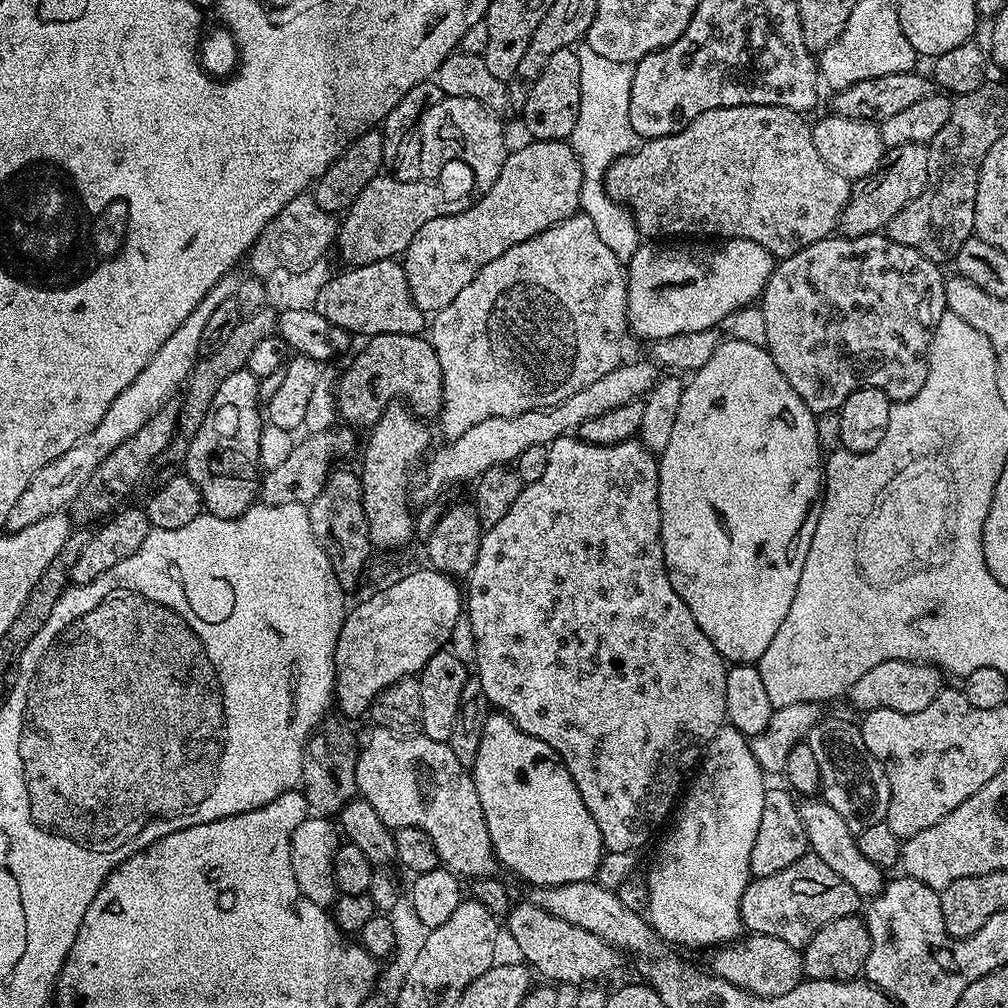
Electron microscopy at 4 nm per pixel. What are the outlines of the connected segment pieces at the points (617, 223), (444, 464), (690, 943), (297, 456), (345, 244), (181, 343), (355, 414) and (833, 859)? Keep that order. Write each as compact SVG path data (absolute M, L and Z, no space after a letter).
M586 46L577 47L575 51L578 54L578 62L582 66L582 102L578 110L578 122L572 131L570 143L582 166L580 212L586 218L590 218L590 222L594 222L594 230L598 230L598 238L602 238L602 242L606 242L606 246L610 246L610 250L614 250L614 254L621 262L626 262L632 257L634 250L640 247L642 237L636 228L636 221L632 219L632 213L625 205L610 198L604 179L613 162L623 156L629 156L638 147L636 131L634 126L630 126L630 86L632 85L633 65L610 62L610 58L602 58L602 54L594 54L594 50L590 50Z
M648 358L630 360L621 362L614 370L610 370L610 374L602 374L602 378L578 390L578 394L570 394L570 398L562 398L562 402L554 406L526 410L517 416L486 418L486 422L478 422L478 426L470 426L466 434L441 443L441 448L437 447L427 457L423 469L424 481L420 484L421 494L432 498L435 492L451 484L458 484L462 480L475 481L476 477L490 470L490 466L511 465L522 454L522 450L527 450L529 446L553 444L560 436L575 433L580 424L589 418L598 418L598 414L606 414L606 410L618 410L618 406L626 406L634 399L647 396L658 379L657 365Z
M725 726L720 728L718 734L708 743L695 776L696 781L693 782L692 789L690 784L683 793L682 803L679 805L680 813L678 808L675 813L676 821L674 816L671 821L672 829L669 830L664 845L657 850L656 857L652 860L652 869L646 872L648 881L646 919L660 935L661 940L673 946L679 946L681 949L712 950L717 946L739 941L745 931L740 903L752 876L750 850L754 850L758 822L762 822L766 774L754 758L751 743L738 729Z
M337 426L337 427L335 427L335 428L331 428L330 430L326 430L325 432L314 432L314 433L305 435L305 436L303 437L305 440L302 441L301 444L300 444L300 441L299 441L299 443L297 443L297 444L290 450L289 456L287 456L287 458L285 458L285 460L283 460L283 462L281 462L280 465L274 466L273 468L267 469L267 471L265 471L265 472L263 473L263 475L261 475L261 477L260 477L260 486L259 486L259 489L258 489L259 499L260 499L261 501L263 501L263 503L265 503L265 504L273 504L274 506L286 506L287 504L302 504L302 505L307 506L307 505L311 504L313 498L316 497L320 491L322 491L322 489L324 488L325 482L328 481L328 477L329 477L329 475L330 475L330 467L328 468L328 464L332 464L332 463L333 463L332 465L335 465L337 462L340 462L340 461L336 461L336 462L335 462L335 460L340 460L340 459L343 458L343 456L348 456L348 455L351 454L352 451L355 450L355 448L356 448L356 436L355 436L355 434L352 433L351 431L352 431L352 432L355 432L355 431L353 431L353 429L352 429L351 427L348 427L348 426Z
M388 174L374 177L370 186L354 198L339 221L334 248L340 251L340 260L344 263L341 265L357 268L370 262L399 257L426 222L449 215L453 207L451 186L444 184L439 188L432 183L436 182L428 178L398 180Z
M235 271L228 272L222 278L218 278L214 286L210 286L206 298L202 298L202 302L198 302L198 306L194 306L194 310L186 314L182 326L178 326L178 330L174 330L174 334L170 334L170 338L166 338L162 346L158 346L150 362L142 366L142 374L138 374L138 378L134 378L134 382L130 382L130 386L126 386L126 390L122 390L122 394L118 394L118 398L110 402L110 410L102 414L102 422L98 422L98 426L94 426L94 430L90 430L86 438L74 442L74 446L70 446L66 454L58 454L54 462L46 462L46 466L42 466L42 470L38 470L38 474L30 478L30 486L26 486L22 494L18 494L18 502L14 502L14 507L6 518L6 526L3 529L5 533L26 530L26 526L34 526L34 522L42 522L42 518L50 514L64 512L76 501L82 486L90 482L90 474L98 470L102 458L106 458L122 442L126 442L126 438L136 434L155 412L159 412L171 401L168 399L175 392L177 395L181 391L182 385L192 372L192 367L202 355L200 343L207 319L214 314L215 307L236 295L241 281L241 277L236 275Z
M399 332L378 334L365 344L368 345L349 362L344 373L339 373L336 382L336 410L341 421L352 426L361 424L364 430L371 429L388 405L401 399L400 395L412 399L413 416L439 417L444 406L442 366L438 366L438 354L431 339Z
M823 798L801 799L798 807L811 855L822 858L822 862L826 862L826 866L830 866L830 870L834 870L838 878L850 882L850 886L854 886L861 898L879 896L881 888L886 883L885 873L877 864L870 862L870 858L862 854L862 850L858 850L856 836L848 829L838 810L834 810L834 806L827 804Z

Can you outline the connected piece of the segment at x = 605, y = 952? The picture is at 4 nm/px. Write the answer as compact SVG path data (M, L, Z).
M531 900L517 901L506 917L508 930L519 950L523 961L540 973L558 984L590 984L606 977L618 966L619 951L600 940L597 935L588 930L574 926L556 915L542 910Z

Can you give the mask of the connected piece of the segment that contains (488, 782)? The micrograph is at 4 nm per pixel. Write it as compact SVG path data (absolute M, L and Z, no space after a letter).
M492 714L485 722L481 745L470 771L478 790L478 802L482 802L492 849L503 867L505 864L514 875L521 876L528 886L541 888L557 888L566 882L582 882L597 875L600 859L606 856L598 822L594 822L590 810L586 810L586 802L582 802L582 794L578 794L570 770L566 770L550 745L528 736L510 717Z

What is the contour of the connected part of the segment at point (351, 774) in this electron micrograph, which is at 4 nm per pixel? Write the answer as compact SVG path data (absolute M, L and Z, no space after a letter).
M331 718L321 720L312 735L308 737L302 758L300 784L304 797L309 809L325 818L335 817L351 800L357 799L358 796L356 787L358 736L356 740L351 726L343 724L343 722L348 722L340 720L331 720Z

